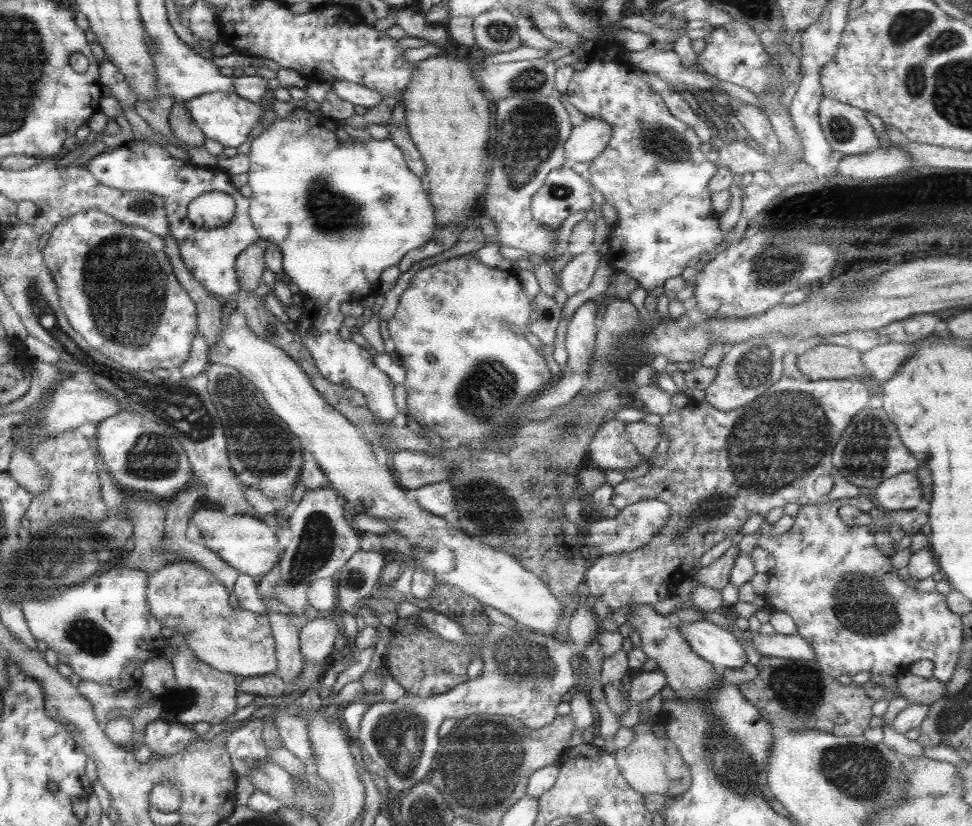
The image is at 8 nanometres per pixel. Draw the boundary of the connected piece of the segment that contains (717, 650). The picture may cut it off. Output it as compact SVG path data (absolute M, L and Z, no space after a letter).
M705 619L681 622L678 628L689 648L713 665L717 675L720 676L725 669L737 669L747 663L743 646L729 630L723 630Z

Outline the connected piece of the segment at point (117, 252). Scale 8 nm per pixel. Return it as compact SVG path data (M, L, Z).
M84 211L55 224L42 249L43 263L55 282L55 292L70 328L92 350L131 371L180 367L188 357L196 331L193 301L179 286L165 254L165 242L145 229L120 224L101 212Z

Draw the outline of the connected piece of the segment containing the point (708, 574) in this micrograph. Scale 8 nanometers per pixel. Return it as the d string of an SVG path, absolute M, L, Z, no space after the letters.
M737 545L729 546L717 560L702 566L692 577L693 580L705 588L713 588L713 590L723 588L728 583L731 567L739 552Z

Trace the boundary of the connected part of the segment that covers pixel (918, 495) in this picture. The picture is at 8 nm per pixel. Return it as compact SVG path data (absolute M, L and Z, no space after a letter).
M913 471L899 473L881 481L873 492L878 514L910 511L922 500L921 485Z

